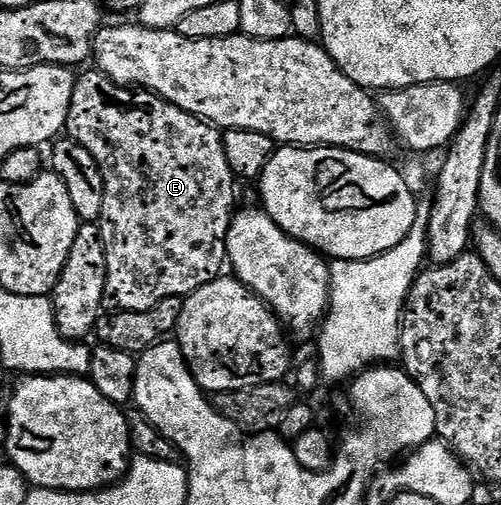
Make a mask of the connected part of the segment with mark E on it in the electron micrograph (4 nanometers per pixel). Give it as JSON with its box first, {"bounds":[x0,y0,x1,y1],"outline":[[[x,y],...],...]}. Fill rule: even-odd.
{"bounds":[65,69,236,311],"outline":[[[97,69],[79,74],[74,81],[72,93],[72,105],[68,109],[65,134],[75,139],[96,161],[100,173],[104,177],[104,209],[100,226],[102,228],[102,240],[106,246],[106,284],[104,285],[103,308],[111,311],[147,311],[152,309],[160,301],[168,297],[185,297],[196,289],[208,285],[212,280],[223,274],[222,266],[227,266],[226,238],[230,221],[236,214],[234,207],[234,186],[236,180],[232,169],[228,165],[228,157],[224,157],[224,145],[222,144],[222,131],[213,123],[204,119],[198,119],[192,113],[172,105],[167,99],[161,99],[152,91],[145,89],[131,89],[122,86],[121,83],[113,83],[107,75],[103,75]]]}

